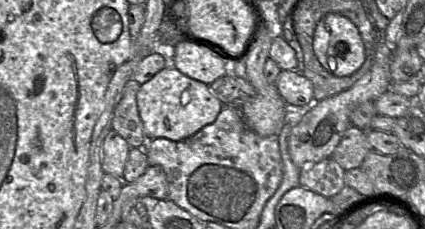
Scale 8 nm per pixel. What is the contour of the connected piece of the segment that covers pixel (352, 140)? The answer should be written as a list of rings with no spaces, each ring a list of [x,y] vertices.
[[[351,125],[344,132],[331,157],[347,171],[360,167],[369,151],[367,133]]]

